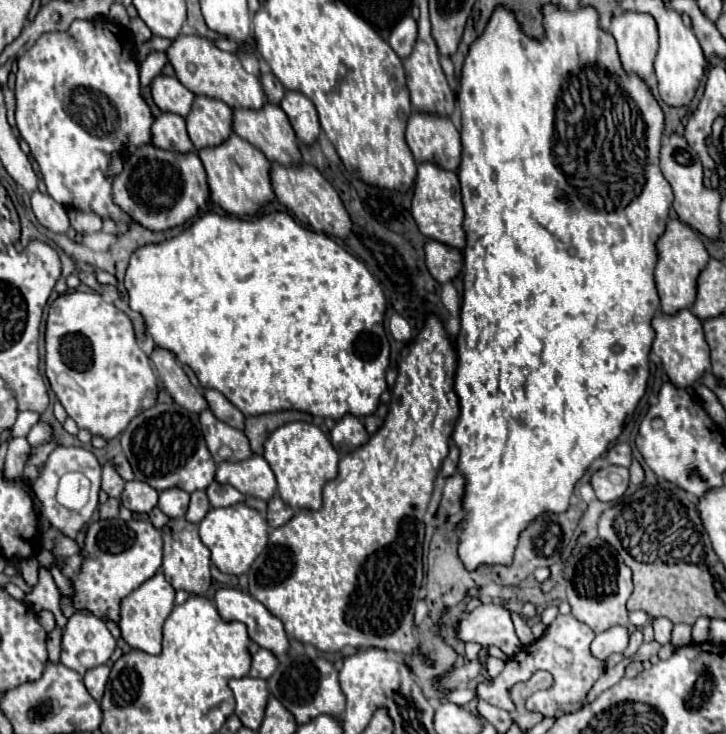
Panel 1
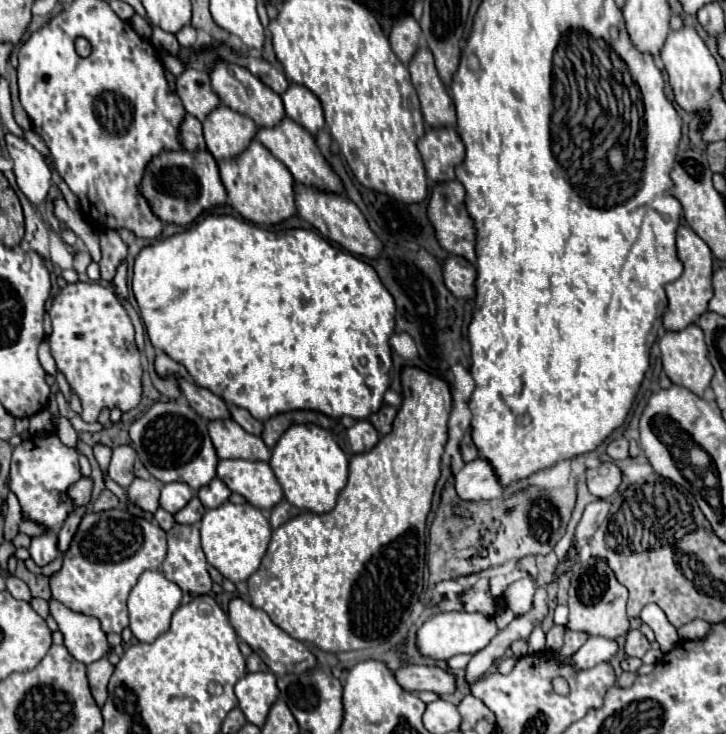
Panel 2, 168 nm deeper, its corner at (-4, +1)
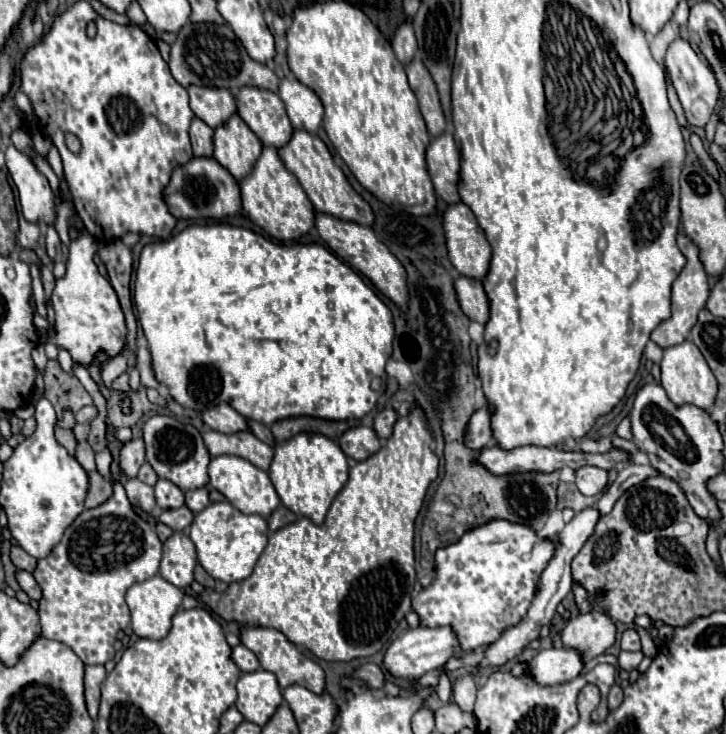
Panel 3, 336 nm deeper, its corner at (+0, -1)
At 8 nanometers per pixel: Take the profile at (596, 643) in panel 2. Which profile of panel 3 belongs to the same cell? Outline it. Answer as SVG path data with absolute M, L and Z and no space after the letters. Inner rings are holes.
M551 647L539 651L531 659L531 677L545 687L571 681L579 675L581 669L583 669L581 655L575 649L567 649L567 647L561 649Z

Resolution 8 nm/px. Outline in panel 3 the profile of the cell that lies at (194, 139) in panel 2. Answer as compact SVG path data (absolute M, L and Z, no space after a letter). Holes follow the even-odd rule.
M193 119L191 123L191 145L195 157L211 157L213 155L213 129L201 119Z

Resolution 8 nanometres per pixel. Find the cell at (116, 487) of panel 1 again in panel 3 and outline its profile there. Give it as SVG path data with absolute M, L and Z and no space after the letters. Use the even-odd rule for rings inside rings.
M143 437L127 441L119 455L119 469L125 477L137 477L139 467L145 463L145 451L143 451Z

